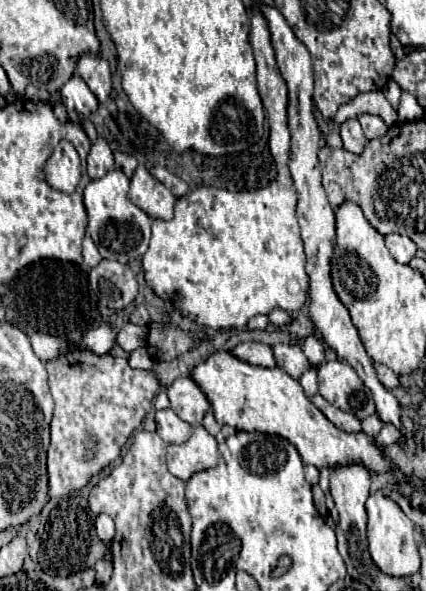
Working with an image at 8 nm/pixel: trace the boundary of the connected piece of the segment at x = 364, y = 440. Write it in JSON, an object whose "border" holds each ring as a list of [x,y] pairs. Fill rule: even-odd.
{"border":[[[217,351],[207,361],[199,363],[191,377],[205,391],[213,405],[213,413],[219,425],[231,425],[239,431],[259,431],[269,435],[281,435],[293,443],[305,465],[341,467],[349,463],[361,463],[371,473],[393,475],[391,461],[383,455],[383,449],[365,433],[347,433],[337,429],[303,393],[297,379],[289,377],[279,367],[267,369],[249,365],[231,353]]]}

